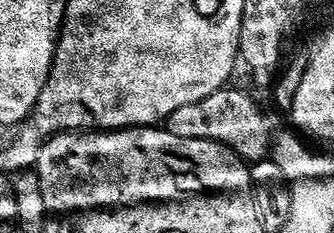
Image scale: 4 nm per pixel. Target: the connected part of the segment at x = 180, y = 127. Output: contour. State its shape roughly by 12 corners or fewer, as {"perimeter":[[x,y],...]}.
{"perimeter":[[219,88],[163,128],[265,159],[274,127],[250,93]]}

